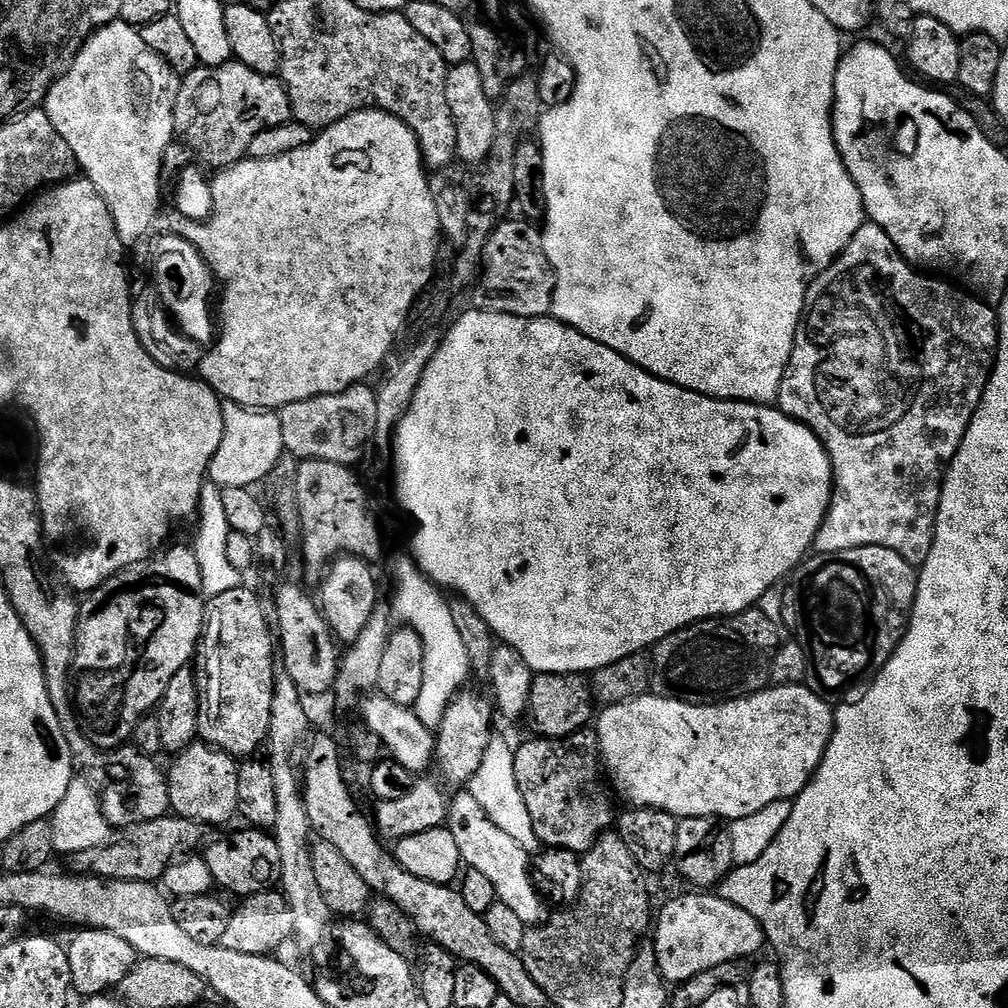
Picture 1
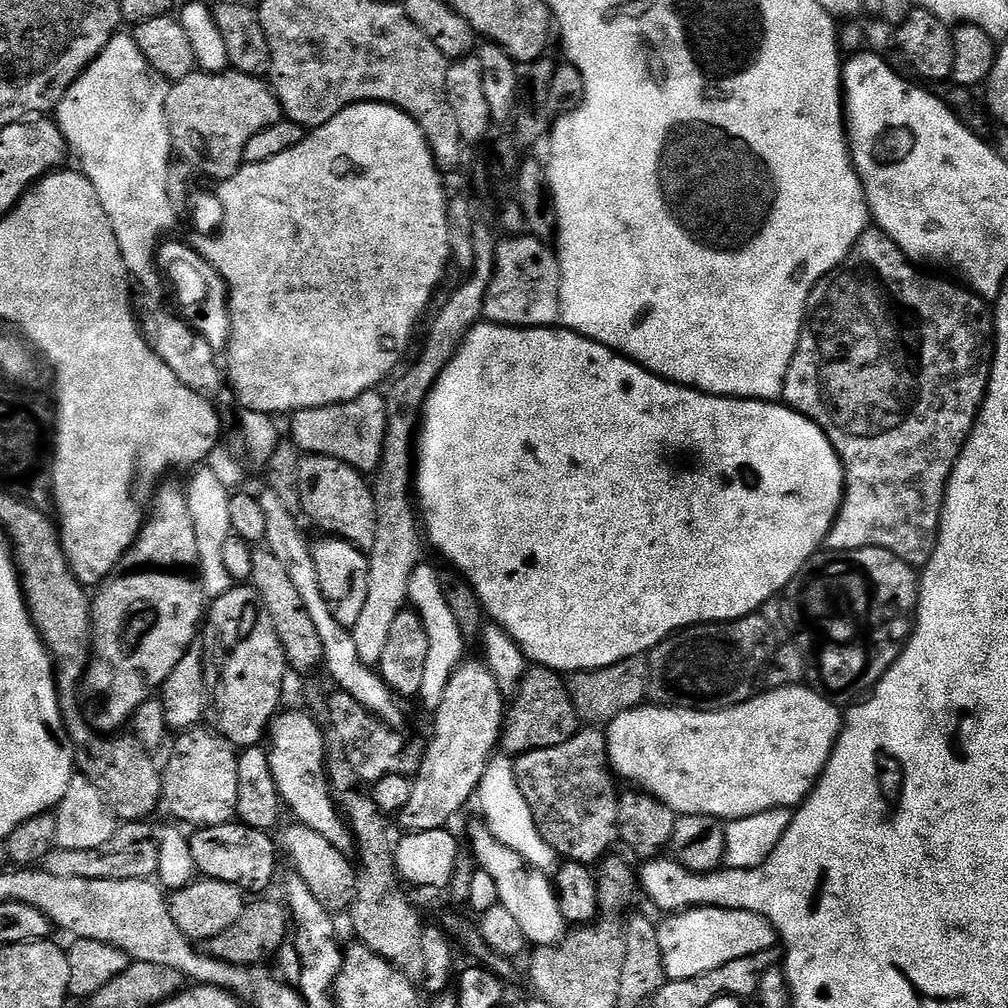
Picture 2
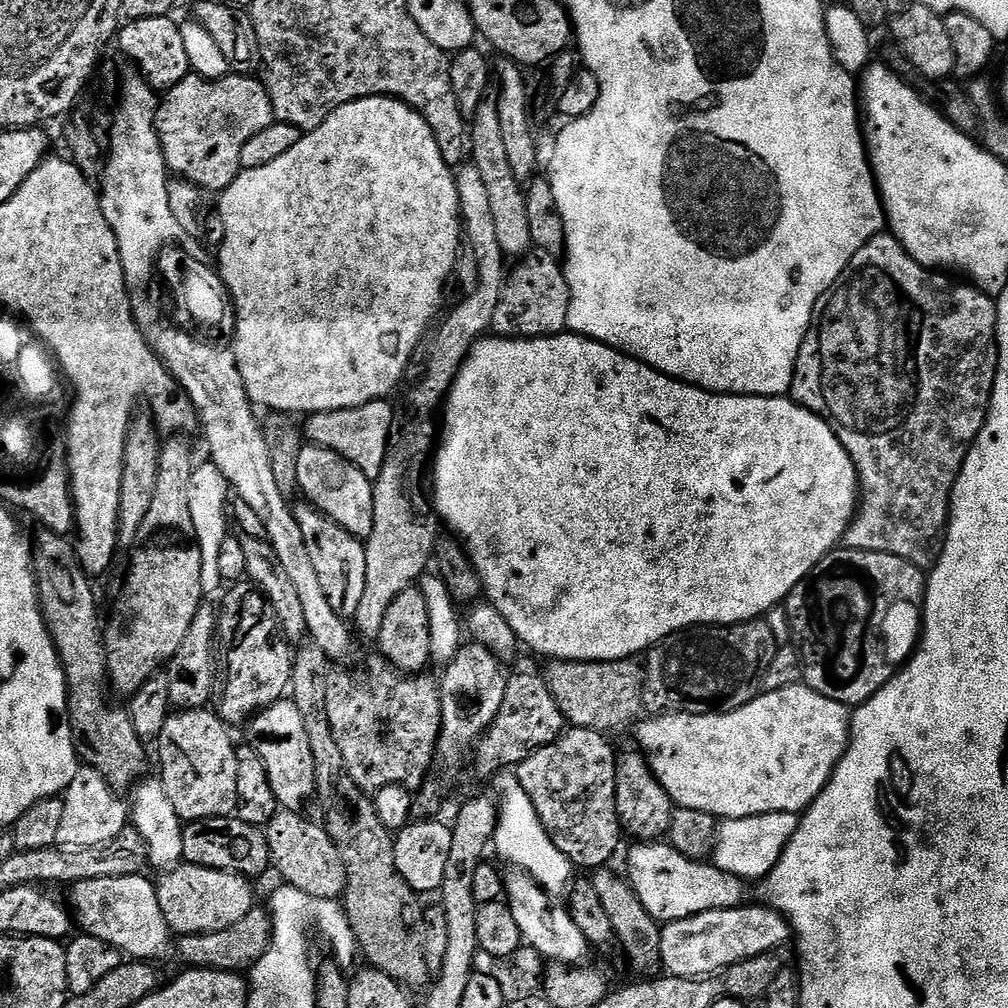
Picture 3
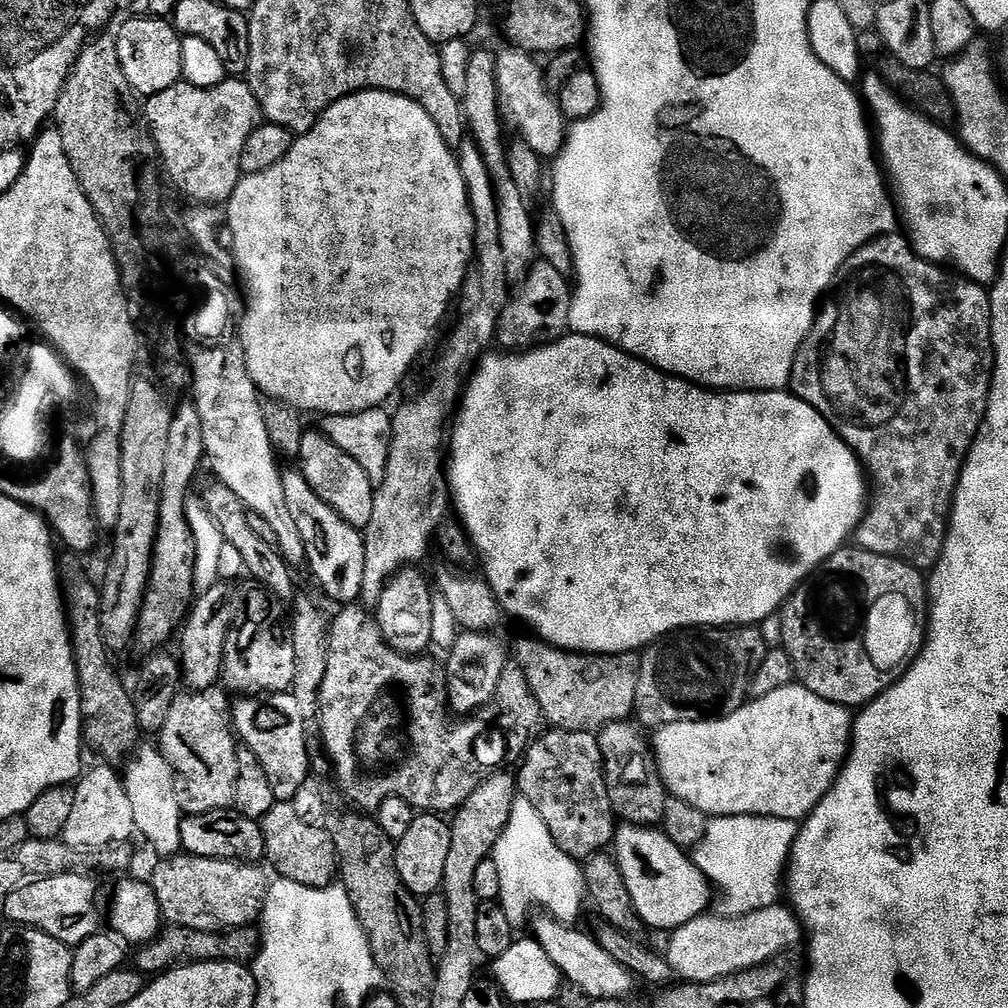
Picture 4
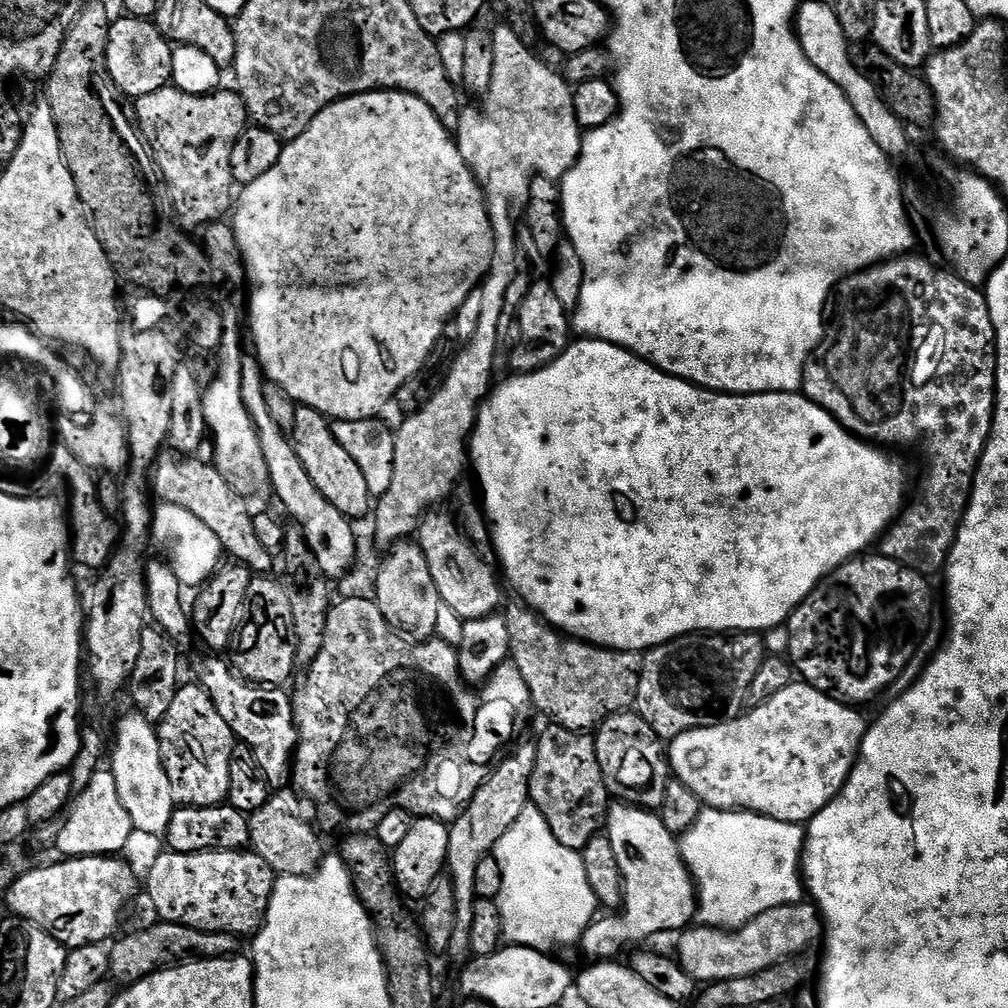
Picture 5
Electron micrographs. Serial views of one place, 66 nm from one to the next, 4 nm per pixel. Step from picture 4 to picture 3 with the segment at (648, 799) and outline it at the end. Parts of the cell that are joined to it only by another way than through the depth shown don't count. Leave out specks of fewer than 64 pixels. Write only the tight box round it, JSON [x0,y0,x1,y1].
[616,750,674,842]

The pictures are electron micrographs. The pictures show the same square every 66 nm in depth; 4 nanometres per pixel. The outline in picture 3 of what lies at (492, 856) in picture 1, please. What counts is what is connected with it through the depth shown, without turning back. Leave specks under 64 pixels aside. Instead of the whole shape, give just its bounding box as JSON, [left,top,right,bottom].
[503,870,590,966]

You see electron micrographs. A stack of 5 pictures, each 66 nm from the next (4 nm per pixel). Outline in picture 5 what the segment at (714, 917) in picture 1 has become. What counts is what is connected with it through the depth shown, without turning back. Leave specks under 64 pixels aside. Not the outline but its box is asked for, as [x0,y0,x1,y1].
[678,902,824,982]

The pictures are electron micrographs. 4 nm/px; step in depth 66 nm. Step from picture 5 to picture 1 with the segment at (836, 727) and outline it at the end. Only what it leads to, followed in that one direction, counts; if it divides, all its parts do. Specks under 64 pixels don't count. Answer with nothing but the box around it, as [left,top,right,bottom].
[594,684,834,822]

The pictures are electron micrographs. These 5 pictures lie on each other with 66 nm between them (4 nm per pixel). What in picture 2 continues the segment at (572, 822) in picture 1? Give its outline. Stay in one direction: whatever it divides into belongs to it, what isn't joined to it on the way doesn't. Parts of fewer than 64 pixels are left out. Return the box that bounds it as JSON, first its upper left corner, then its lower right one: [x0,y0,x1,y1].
[514,727,620,866]

